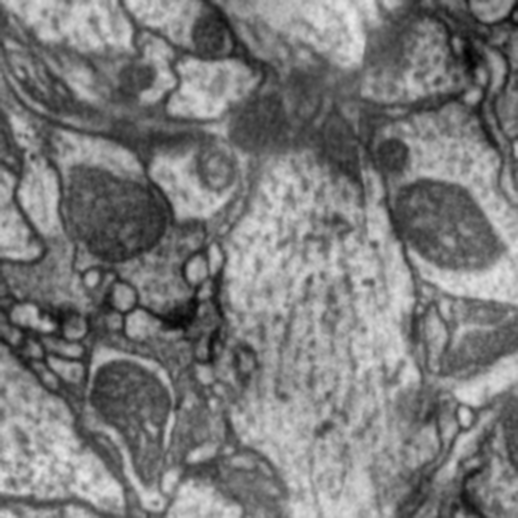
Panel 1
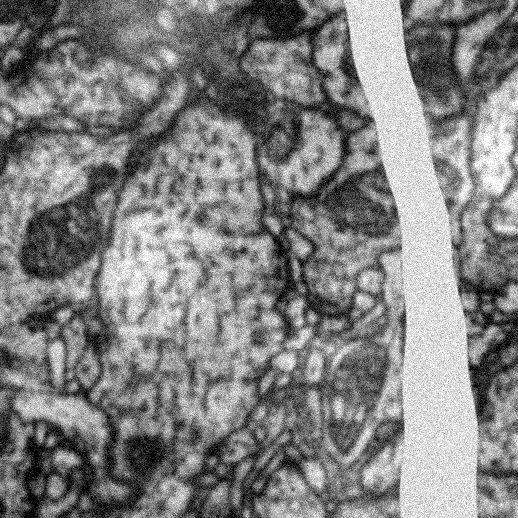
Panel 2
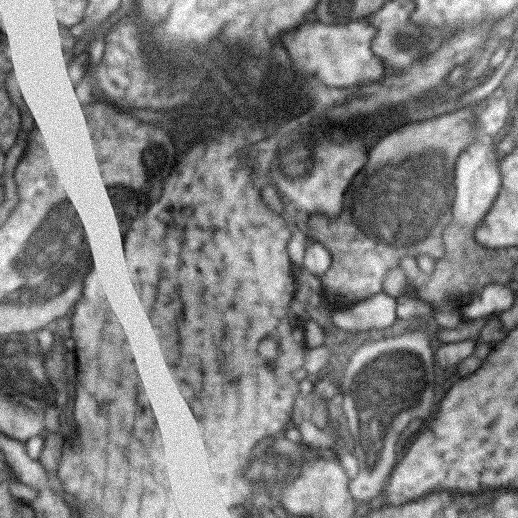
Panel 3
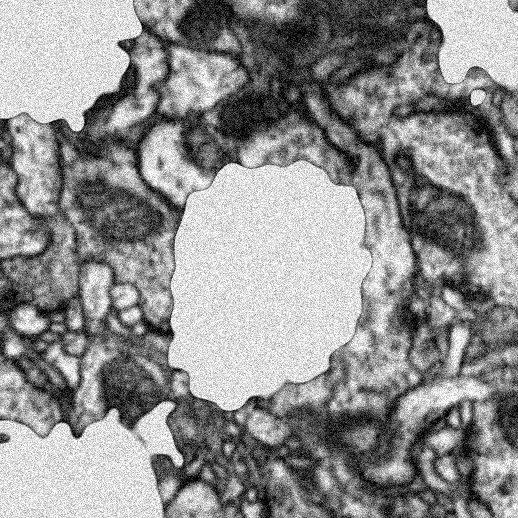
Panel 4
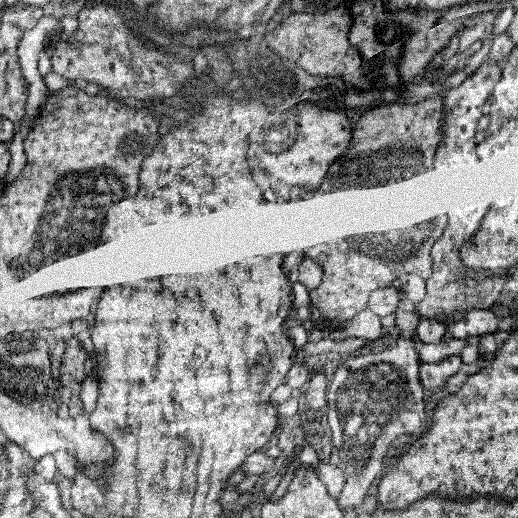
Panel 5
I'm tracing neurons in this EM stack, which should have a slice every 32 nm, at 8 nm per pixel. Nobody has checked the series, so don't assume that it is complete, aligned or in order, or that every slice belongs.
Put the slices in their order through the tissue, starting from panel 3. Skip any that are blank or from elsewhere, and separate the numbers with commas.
3, 1, 5, 2, 4

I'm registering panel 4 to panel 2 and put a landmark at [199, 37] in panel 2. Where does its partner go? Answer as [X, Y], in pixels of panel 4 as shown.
[291, 52]

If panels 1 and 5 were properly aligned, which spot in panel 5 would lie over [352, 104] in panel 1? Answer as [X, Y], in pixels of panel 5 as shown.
[175, 67]

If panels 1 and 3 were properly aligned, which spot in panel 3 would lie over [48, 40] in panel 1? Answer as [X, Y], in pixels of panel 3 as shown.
[502, 5]

